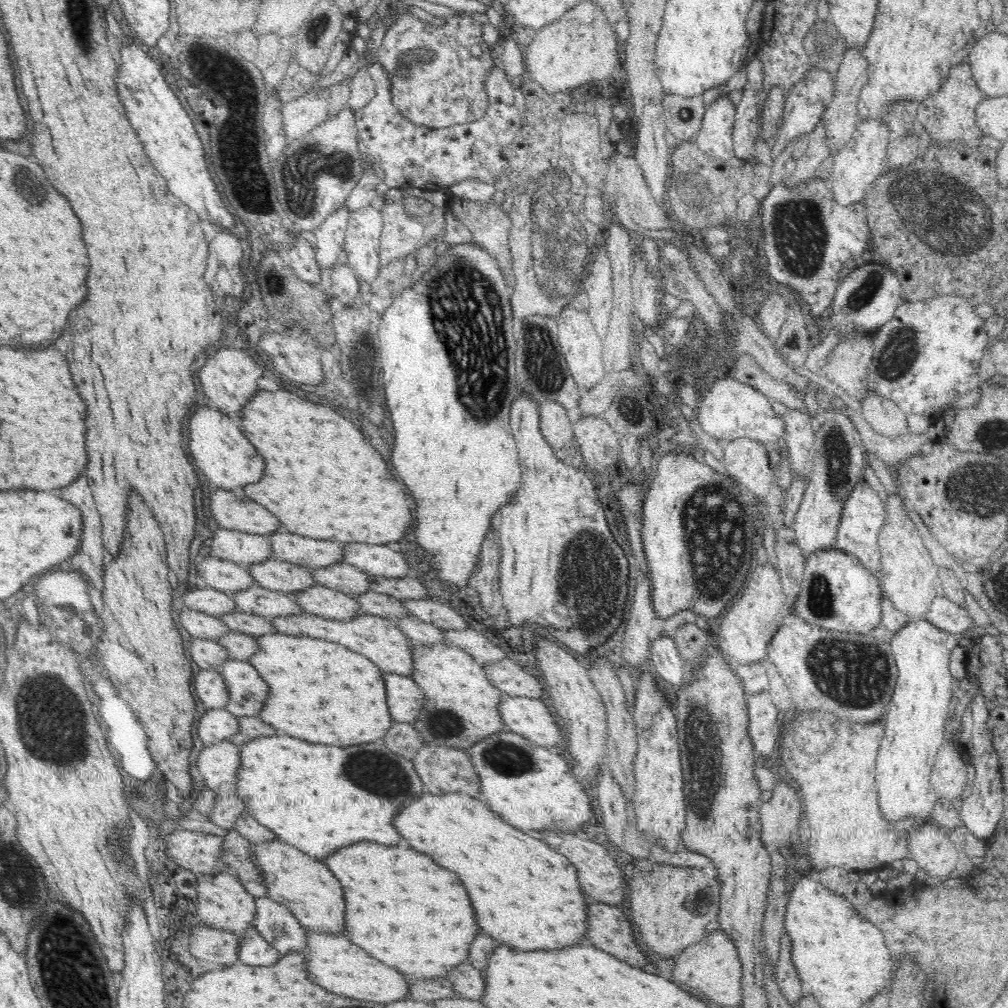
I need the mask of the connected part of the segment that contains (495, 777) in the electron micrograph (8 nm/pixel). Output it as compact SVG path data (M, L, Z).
M508 730L487 736L481 741L478 741L476 744L473 744L466 751L467 755L470 757L471 763L474 765L476 774L479 776L481 794L483 795L482 800L486 802L486 804L488 804L492 810L496 810L496 812L502 816L502 820L504 820L504 822L508 822L508 824L512 824L512 826L516 826L516 828L522 828L522 830L554 830L572 832L572 830L576 830L578 828L582 829L582 826L586 825L588 821L592 822L595 820L595 813L592 812L595 799L593 795L586 790L585 784L582 783L582 780L579 778L579 776L575 774L575 770L571 767L571 763L567 757L560 758L560 756L558 756L558 754L562 754L562 756L564 756L562 752L554 751L554 754L552 754L552 750L540 746L531 740L522 738L522 736L514 734L512 731Z

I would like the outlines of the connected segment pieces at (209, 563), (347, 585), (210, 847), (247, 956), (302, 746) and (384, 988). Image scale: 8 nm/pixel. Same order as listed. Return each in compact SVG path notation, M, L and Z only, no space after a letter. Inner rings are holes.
M214 555L196 563L196 572L206 584L223 593L234 594L256 585L245 566L214 557Z
M340 561L326 568L312 569L312 579L318 585L339 590L347 595L359 595L370 591L373 578L362 570Z
M178 828L165 838L166 854L178 866L194 873L220 873L224 867L221 858L221 837L201 831Z
M253 927L248 928L240 936L242 936L238 950L240 962L250 966L266 966L266 964L274 964L279 959L279 952L272 948L271 944Z
M264 736L243 744L239 750L242 764L239 764L240 768L237 770L237 789L234 794L245 802L249 815L272 830L278 839L316 858L324 858L342 846L362 840L372 840L388 846L396 844L400 836L390 824L392 816L408 802L408 796L422 794L422 781L418 780L413 761L388 750L382 742L346 746L344 750L324 744L308 744L292 736Z
M307 932L306 940L306 970L310 974L310 980L328 992L342 994L354 1000L366 1000L370 1003L387 1005L394 1001L402 1001L408 998L407 991L409 976L400 974L394 968L384 966L382 962L370 958L362 948L352 944L346 936L336 934L322 934L322 932Z

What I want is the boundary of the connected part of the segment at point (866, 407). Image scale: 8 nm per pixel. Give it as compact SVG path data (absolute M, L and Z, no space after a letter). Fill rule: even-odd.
M869 389L867 395L860 398L860 402L862 406L860 414L864 414L864 418L870 422L874 431L890 439L909 436L907 414L895 402Z

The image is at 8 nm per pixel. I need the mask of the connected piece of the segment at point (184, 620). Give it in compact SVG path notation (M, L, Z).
M184 608L179 614L179 622L188 630L192 637L217 640L230 631L228 625L219 617L207 615L194 609Z

